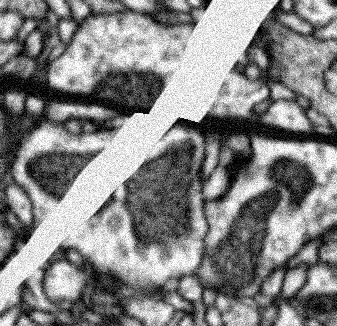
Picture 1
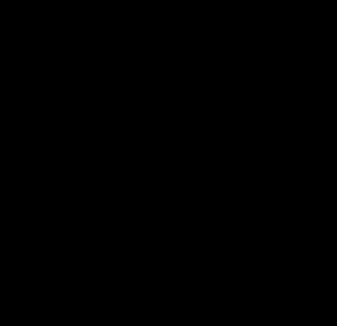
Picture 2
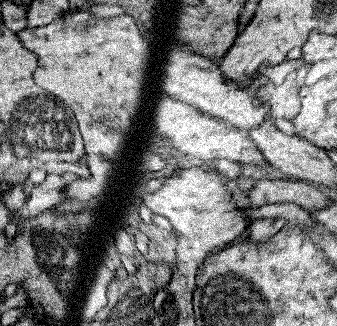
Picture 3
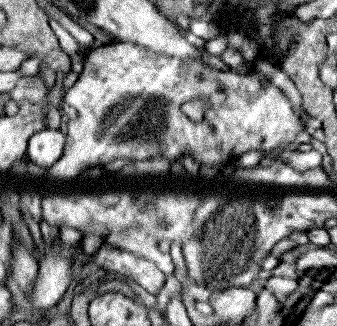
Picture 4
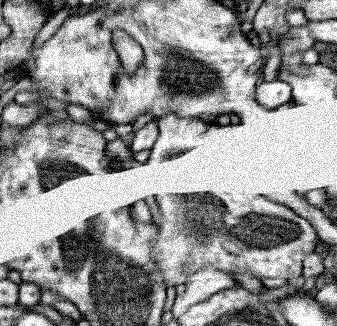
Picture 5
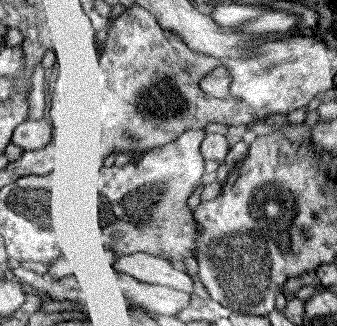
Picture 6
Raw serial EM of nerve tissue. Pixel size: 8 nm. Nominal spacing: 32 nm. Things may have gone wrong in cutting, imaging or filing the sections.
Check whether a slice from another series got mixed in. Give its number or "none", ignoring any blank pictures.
3

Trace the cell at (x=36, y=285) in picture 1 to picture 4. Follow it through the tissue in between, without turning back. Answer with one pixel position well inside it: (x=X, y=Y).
(x=20, y=283)

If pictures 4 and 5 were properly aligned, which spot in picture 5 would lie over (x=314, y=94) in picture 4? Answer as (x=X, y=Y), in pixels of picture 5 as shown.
(x=15, y=46)

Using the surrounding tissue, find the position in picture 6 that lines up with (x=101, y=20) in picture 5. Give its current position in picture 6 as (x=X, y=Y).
(x=239, y=56)

